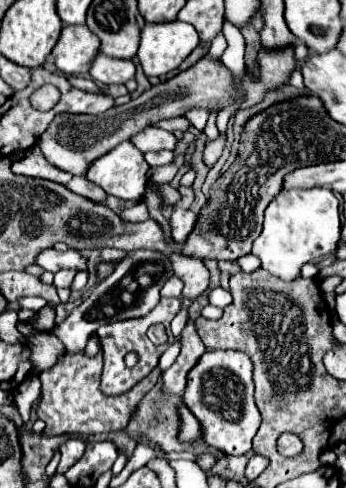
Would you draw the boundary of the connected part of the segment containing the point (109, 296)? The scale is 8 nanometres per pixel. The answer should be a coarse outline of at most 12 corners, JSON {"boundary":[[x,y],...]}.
{"boundary":[[133,250],[55,326],[81,352],[107,322],[139,318],[173,276],[171,256]]}

